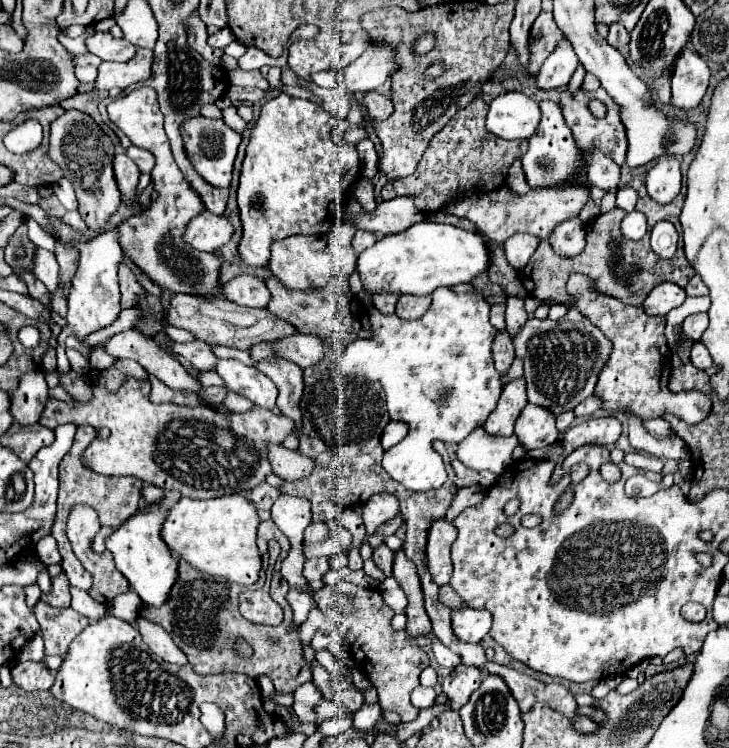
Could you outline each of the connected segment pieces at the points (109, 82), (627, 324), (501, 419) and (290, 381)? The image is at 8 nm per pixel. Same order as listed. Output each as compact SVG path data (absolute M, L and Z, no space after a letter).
M137 49L135 57L125 63L101 63L99 73L95 79L95 89L109 91L113 87L125 89L135 85L137 81L145 81L151 75L153 51L151 49Z
M573 273L569 277L567 293L573 299L569 307L581 311L581 315L585 315L595 327L599 327L613 345L595 387L595 395L601 399L601 407L605 411L629 411L641 419L673 413L691 425L709 417L711 399L705 393L695 389L673 393L667 387L671 373L671 349L667 347L665 339L665 317L649 317L645 315L643 307L625 305L615 297L595 293L591 289L589 277L581 273Z
M515 379L505 385L497 409L489 415L485 421L485 431L489 435L501 435L509 437L513 435L515 421L521 413L521 409L527 405L527 393L525 393L525 379Z
M273 359L273 361L263 361L257 365L267 377L273 379L273 383L279 389L277 397L277 407L281 413L295 423L301 419L299 411L299 399L303 393L303 369L297 367L295 363L289 363L285 359Z

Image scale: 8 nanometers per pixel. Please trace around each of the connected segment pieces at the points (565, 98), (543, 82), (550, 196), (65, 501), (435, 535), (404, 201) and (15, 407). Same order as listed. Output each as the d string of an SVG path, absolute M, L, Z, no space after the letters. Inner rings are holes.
M599 87L597 91L583 91L579 89L577 95L571 95L569 91L563 91L561 93L561 111L563 111L563 117L567 121L567 127L571 129L577 145L581 147L581 151L589 151L591 147L597 147L601 149L607 157L611 157L615 163L625 163L625 151L627 151L627 137L625 137L625 127L621 125L621 119L619 119L619 107L617 103L609 97L609 93L603 91L603 87ZM589 99L599 99L601 103L605 103L607 107L607 115L603 119L595 119L589 109L587 109L587 101Z
M561 39L557 49L545 59L539 73L535 75L537 87L543 91L559 89L571 81L571 75L579 67L579 59L567 39Z
M503 185L501 189L481 197L469 197L447 203L445 209L441 211L473 221L487 239L503 245L515 233L533 233L539 235L541 239L547 239L555 225L577 217L587 199L589 199L587 187L559 187L559 189L537 189L537 191L531 189L527 195L515 195L507 185Z
M81 425L77 427L75 433L75 443L69 449L69 453L63 457L61 465L59 465L59 499L57 499L57 517L55 517L55 525L53 525L53 537L57 539L59 551L63 555L63 571L67 575L70 584L73 587L89 591L92 586L92 576L89 571L75 559L69 539L65 535L65 521L69 517L69 511L73 505L77 503L87 503L91 505L97 513L99 513L99 521L103 527L119 527L129 515L133 515L139 509L139 491L141 491L141 481L135 477L105 477L105 475L97 475L93 471L87 471L81 463L81 455L85 451L85 447L93 441L95 437L95 429L89 425Z
M439 519L433 523L429 529L429 539L427 539L427 565L429 573L433 575L433 581L443 587L449 583L451 573L453 573L453 563L451 563L451 545L455 541L457 529L453 523L447 523L445 519Z
M395 197L377 205L373 213L363 213L363 217L357 217L355 223L359 229L367 229L377 237L385 237L385 235L401 233L413 223L419 223L423 219L425 215L415 207L413 199Z
M29 371L21 375L17 391L11 395L11 415L19 425L33 425L39 421L47 401L47 381L43 371Z

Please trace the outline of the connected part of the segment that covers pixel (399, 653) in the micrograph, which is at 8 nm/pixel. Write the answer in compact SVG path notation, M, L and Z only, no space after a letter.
M341 583L339 591L349 597L349 603L345 607L345 621L353 657L357 659L357 665L365 671L369 681L377 687L381 709L399 713L403 721L415 721L419 709L411 705L409 695L419 685L421 671L429 665L427 653L417 645L413 637L409 637L405 629L395 631L391 627L395 611L383 603L379 589L363 589L353 583Z

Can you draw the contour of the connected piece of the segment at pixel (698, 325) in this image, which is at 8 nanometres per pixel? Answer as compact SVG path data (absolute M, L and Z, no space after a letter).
M699 313L699 315L689 315L685 321L683 321L683 333L691 339L691 341L699 341L703 331L707 329L707 313Z

